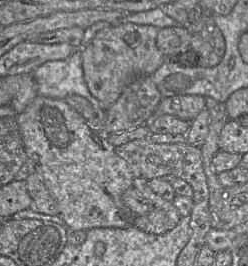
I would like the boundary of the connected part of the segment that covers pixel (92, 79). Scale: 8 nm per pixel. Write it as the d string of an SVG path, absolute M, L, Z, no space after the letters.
M125 23L97 32L80 48L82 69L90 93L107 110L136 76L152 75L165 61L156 45L159 29L153 25Z

